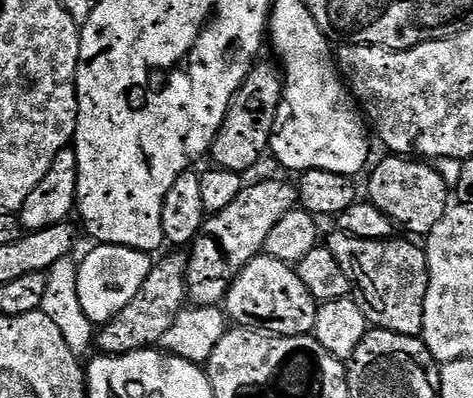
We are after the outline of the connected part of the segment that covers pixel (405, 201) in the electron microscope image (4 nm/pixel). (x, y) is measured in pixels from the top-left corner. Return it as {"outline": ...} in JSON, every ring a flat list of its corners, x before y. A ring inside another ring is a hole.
{"outline":[[395,153,387,156,376,168,371,168,372,176,368,179,367,202,378,205,386,217,390,217,397,228,409,231,412,237,427,237,442,221,450,206,450,188,442,173,431,162,421,161,416,157,405,157]]}

